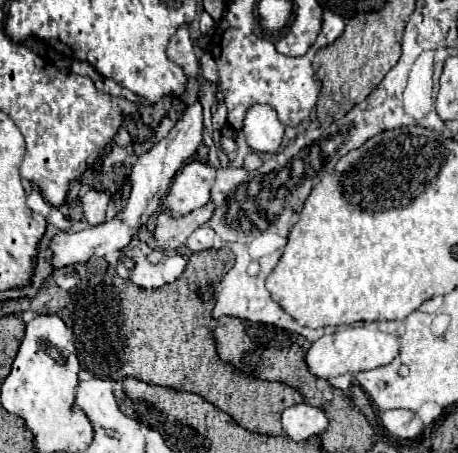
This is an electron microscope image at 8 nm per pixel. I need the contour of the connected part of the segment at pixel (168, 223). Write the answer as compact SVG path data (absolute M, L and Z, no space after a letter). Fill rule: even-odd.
M208 202L206 206L202 206L190 214L180 216L180 218L174 218L168 210L162 210L156 218L154 238L162 248L174 250L174 248L182 246L186 242L186 238L196 228L204 226L212 216L214 216L214 204L212 202Z

